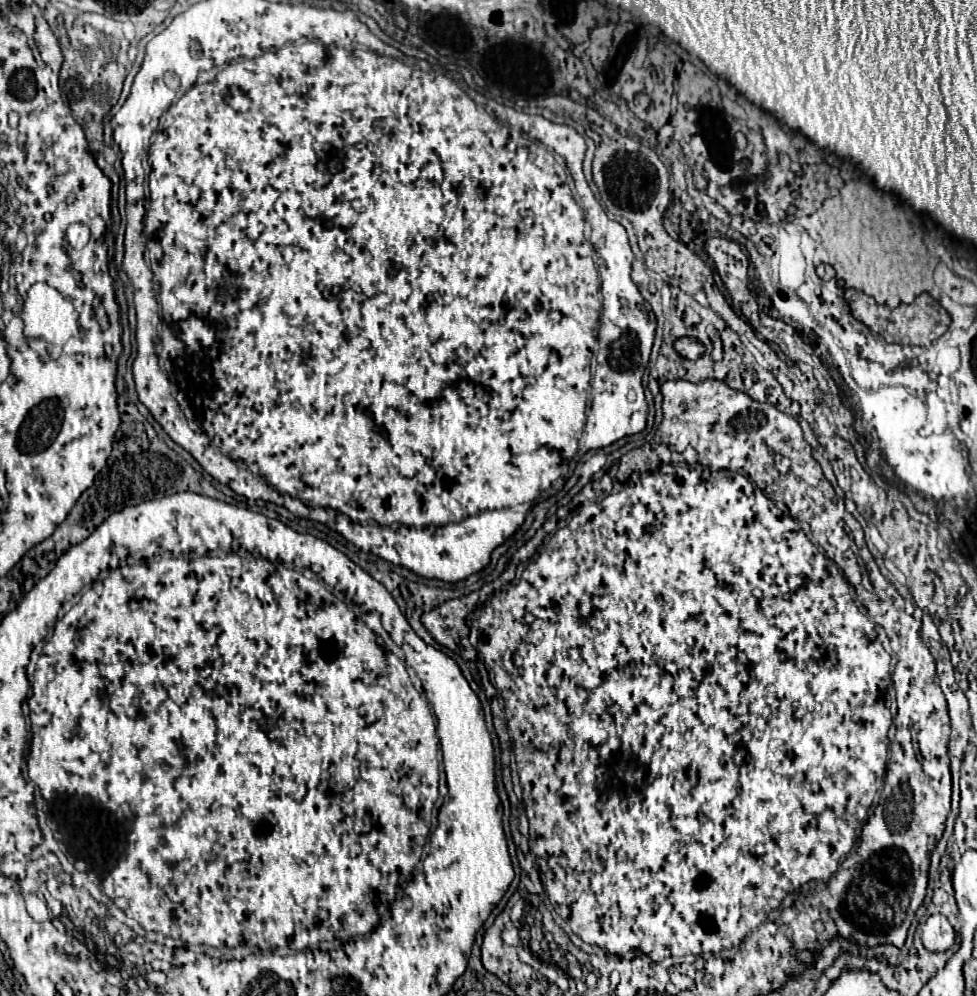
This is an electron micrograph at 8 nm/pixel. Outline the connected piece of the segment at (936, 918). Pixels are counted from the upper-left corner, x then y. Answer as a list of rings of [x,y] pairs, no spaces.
[[[933,914],[927,918],[927,924],[923,926],[923,946],[931,952],[949,950],[953,946],[955,932],[949,920],[941,914]]]

